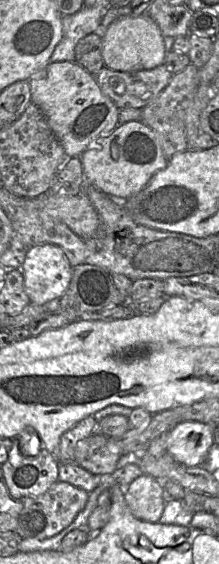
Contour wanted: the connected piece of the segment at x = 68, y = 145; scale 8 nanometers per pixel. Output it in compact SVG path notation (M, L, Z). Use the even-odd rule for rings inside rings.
M75 61L50 62L28 81L31 102L45 115L67 157L80 156L97 137L106 137L119 124L118 107L102 93L95 75Z

